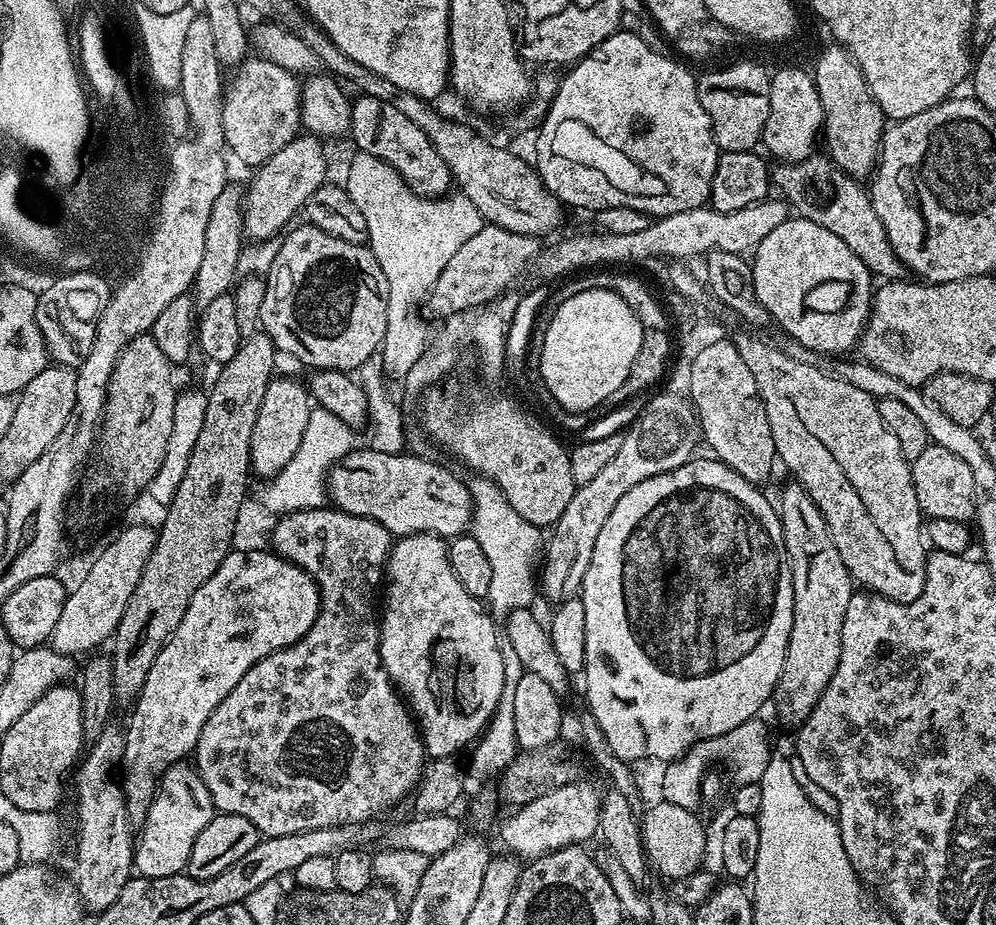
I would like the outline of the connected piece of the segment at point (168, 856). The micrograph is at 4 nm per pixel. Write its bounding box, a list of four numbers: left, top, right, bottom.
[134,762,217,878]

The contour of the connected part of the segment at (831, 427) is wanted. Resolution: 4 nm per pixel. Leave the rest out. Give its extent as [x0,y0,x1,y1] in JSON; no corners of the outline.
[734,332,926,576]

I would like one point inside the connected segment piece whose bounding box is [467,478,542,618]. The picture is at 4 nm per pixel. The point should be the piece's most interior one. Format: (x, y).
(510, 543)

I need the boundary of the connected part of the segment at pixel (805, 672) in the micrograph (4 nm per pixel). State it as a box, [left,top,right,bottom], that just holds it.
[774,482,854,730]

